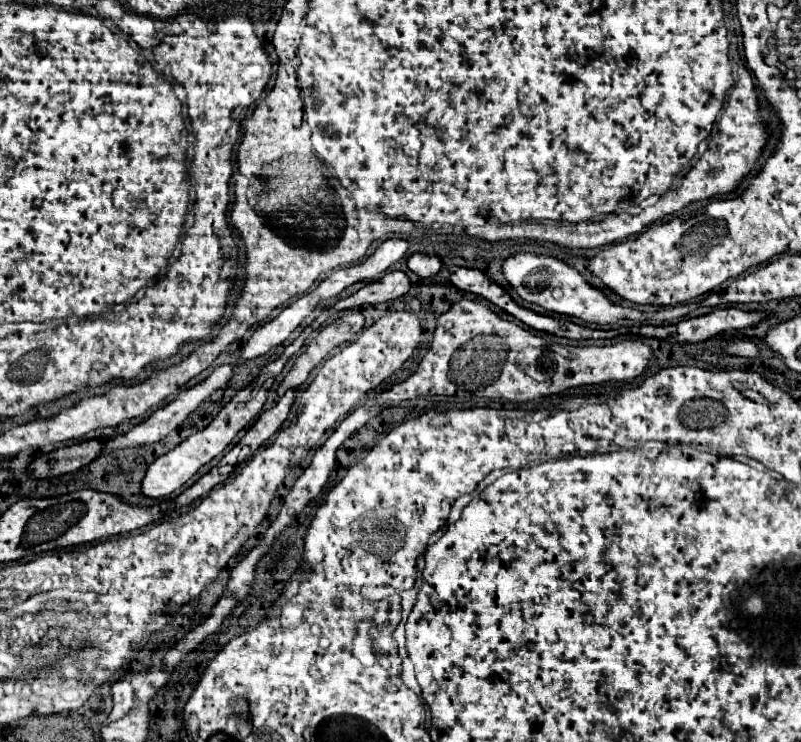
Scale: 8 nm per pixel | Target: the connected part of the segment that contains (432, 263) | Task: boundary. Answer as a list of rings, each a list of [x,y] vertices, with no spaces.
[[[413,253],[407,261],[407,267],[421,279],[433,279],[441,271],[441,259],[437,255]]]

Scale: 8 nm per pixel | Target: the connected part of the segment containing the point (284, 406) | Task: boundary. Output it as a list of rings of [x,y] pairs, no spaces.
[[[287,391],[273,409],[261,413],[259,419],[247,429],[245,437],[241,439],[241,445],[247,445],[251,447],[251,451],[257,451],[269,437],[273,437],[283,425],[283,421],[287,419],[287,413],[293,403],[293,395],[295,391]]]

